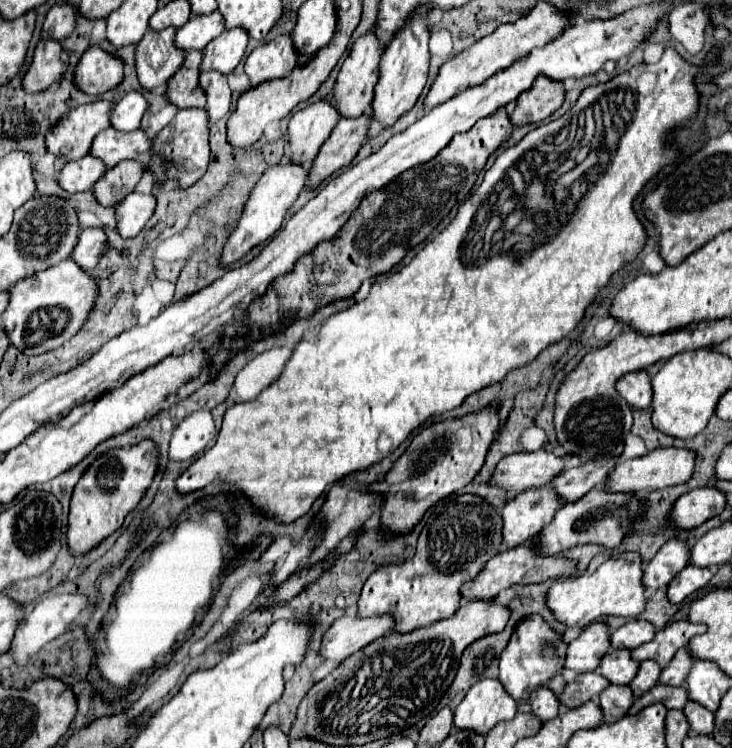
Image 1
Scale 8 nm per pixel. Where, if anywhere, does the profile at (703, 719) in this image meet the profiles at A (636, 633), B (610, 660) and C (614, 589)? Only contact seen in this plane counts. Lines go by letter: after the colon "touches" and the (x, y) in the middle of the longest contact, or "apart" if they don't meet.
A: apart
B: apart
C: apart

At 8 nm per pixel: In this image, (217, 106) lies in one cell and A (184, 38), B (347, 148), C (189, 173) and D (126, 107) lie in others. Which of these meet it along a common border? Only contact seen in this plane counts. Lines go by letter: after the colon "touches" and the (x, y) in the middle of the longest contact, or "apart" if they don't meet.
A: apart
B: apart
C: touches (206, 116)
D: apart

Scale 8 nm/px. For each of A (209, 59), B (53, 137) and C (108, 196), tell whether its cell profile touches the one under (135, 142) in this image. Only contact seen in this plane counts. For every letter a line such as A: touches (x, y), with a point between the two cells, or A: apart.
A: apart
B: touches (95, 136)
C: touches (121, 162)

